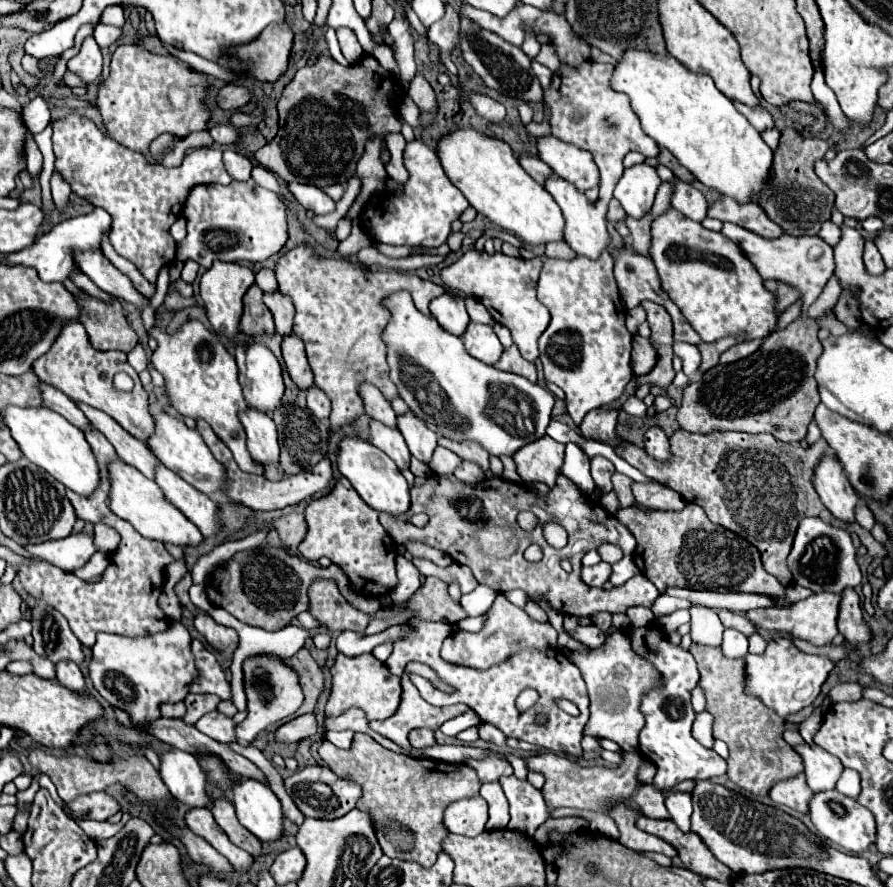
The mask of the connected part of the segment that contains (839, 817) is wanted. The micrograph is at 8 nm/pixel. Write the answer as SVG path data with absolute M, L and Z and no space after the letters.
M825 790L825 792L813 794L813 798L809 800L809 818L821 836L839 844L847 852L855 852L855 854L863 852L875 842L877 828L875 828L873 814L857 800L839 794L839 790Z

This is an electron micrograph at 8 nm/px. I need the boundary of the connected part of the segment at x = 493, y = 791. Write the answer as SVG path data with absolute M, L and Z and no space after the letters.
M493 782L483 784L481 796L489 804L487 830L503 830L509 824L509 806L507 806L507 798L503 794L503 788L499 784L493 784Z

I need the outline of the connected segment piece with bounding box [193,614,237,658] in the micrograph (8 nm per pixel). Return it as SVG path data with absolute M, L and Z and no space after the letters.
M197 614L193 624L195 624L197 632L201 632L201 636L207 640L208 644L211 644L213 648L217 648L227 658L233 656L233 650L237 648L237 632L233 628L219 626L207 614Z

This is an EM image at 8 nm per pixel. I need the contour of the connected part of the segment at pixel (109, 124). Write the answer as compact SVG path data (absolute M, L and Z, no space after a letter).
M119 44L109 66L109 78L103 80L97 92L97 108L103 120L103 126L109 134L109 138L121 142L123 146L133 148L135 152L145 154L149 164L157 164L157 158L151 156L149 146L151 142L161 136L161 134L171 134L173 138L181 140L189 136L191 132L205 130L209 120L211 120L211 110L207 106L207 90L209 90L209 80L205 80L203 74L195 72L187 64L175 60L173 56L161 56L145 50L143 46L137 44Z

